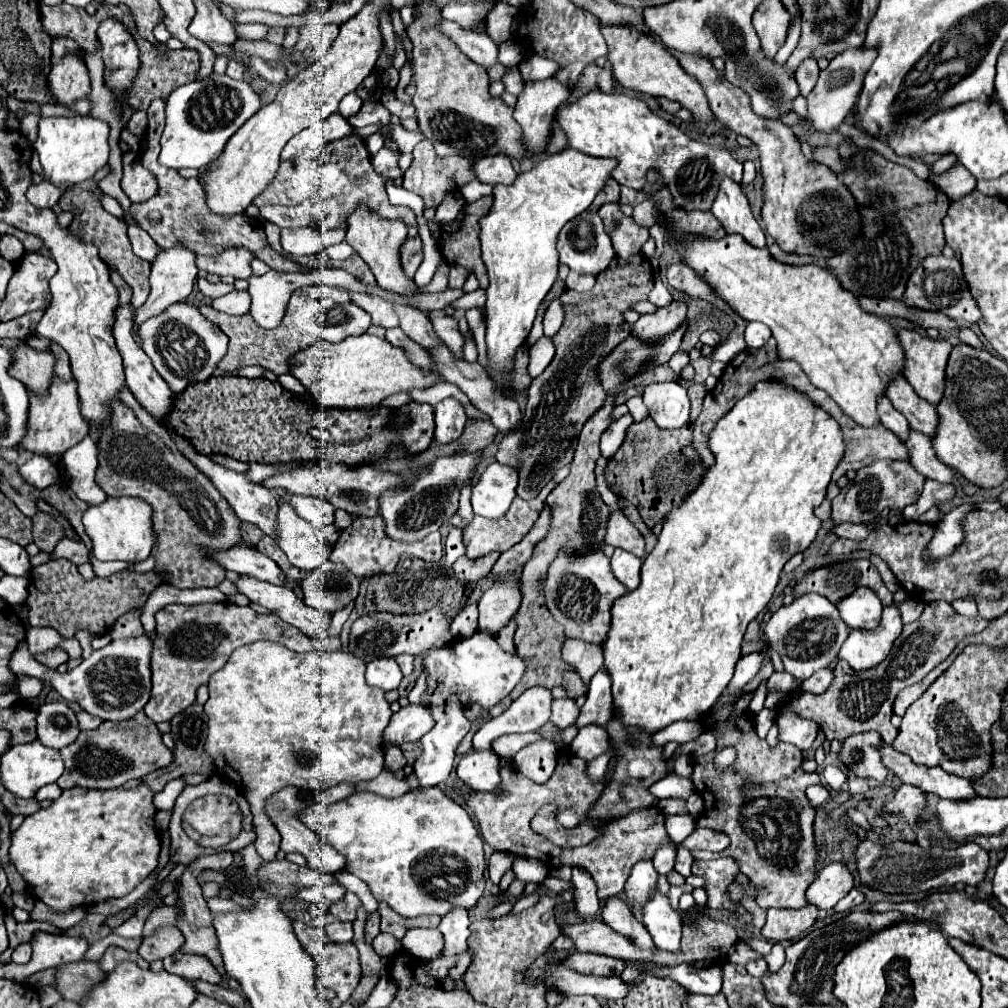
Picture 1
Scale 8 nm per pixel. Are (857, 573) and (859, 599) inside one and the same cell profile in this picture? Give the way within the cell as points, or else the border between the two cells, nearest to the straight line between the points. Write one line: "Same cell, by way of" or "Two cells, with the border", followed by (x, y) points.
Two cells, with the border (836, 604), (843, 597), (853, 593), (855, 589), (866, 586), (866, 588), (869, 588), (879, 597), (884, 606)

